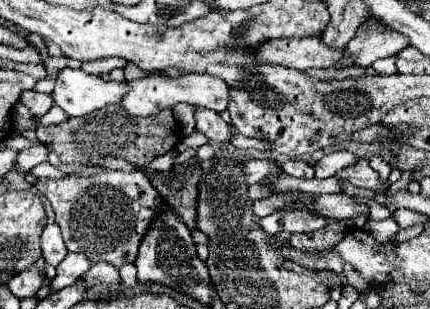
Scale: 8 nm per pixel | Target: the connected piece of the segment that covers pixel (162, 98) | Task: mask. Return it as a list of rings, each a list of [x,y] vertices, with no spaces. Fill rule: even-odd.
[[[186,74],[178,78],[148,76],[142,80],[132,80],[128,84],[130,84],[130,92],[126,94],[126,100],[122,100],[122,106],[132,116],[152,116],[164,108],[174,108],[178,102],[202,106],[214,112],[224,112],[230,100],[230,86],[222,78],[210,74]]]

